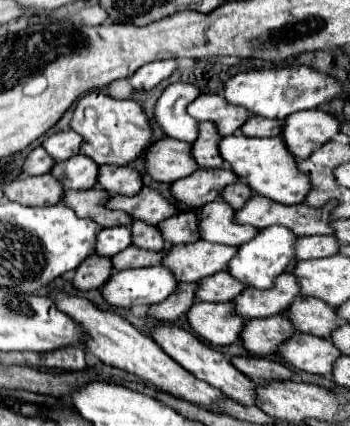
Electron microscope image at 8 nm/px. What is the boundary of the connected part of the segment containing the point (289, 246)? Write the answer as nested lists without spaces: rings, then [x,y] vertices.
[[[281,226],[263,228],[263,230],[257,232],[257,236],[251,242],[239,246],[237,254],[229,262],[227,272],[233,278],[245,282],[247,286],[253,286],[253,288],[259,288],[259,290],[273,288],[273,280],[281,272],[285,272],[291,262],[295,262],[295,256],[293,256],[293,244],[295,242],[297,242],[297,236],[293,236],[293,232],[289,232],[289,228],[281,228]]]

